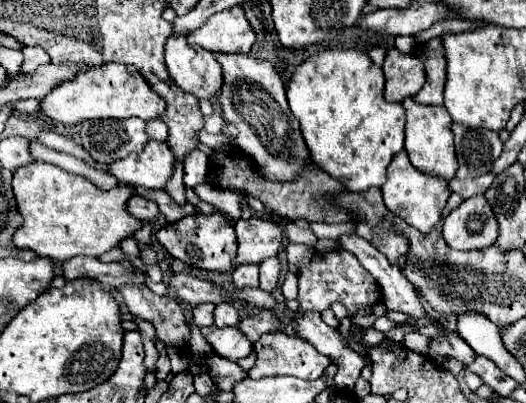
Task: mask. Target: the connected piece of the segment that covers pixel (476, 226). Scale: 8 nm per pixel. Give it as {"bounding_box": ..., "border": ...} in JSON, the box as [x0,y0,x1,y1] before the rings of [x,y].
{"bounding_box":[442,194,498,250],"border":[[[482,194],[464,200],[442,226],[444,240],[454,250],[482,250],[496,242],[498,220]]]}

